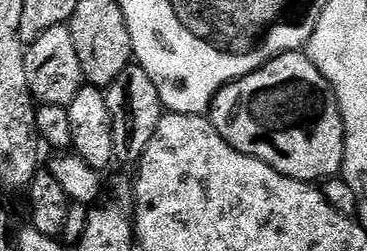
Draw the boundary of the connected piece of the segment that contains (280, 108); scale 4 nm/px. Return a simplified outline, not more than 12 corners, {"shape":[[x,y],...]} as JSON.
{"shape":[[304,51],[222,86],[207,119],[306,182],[342,175],[337,95]]}

